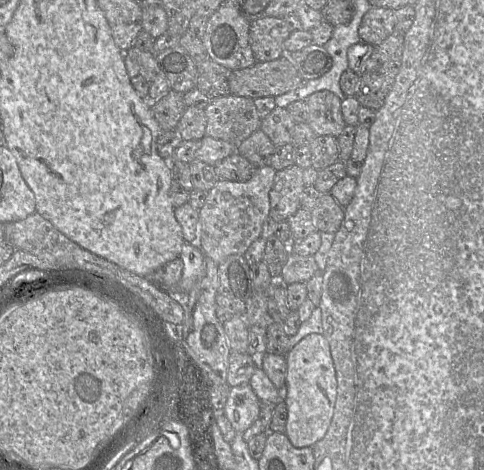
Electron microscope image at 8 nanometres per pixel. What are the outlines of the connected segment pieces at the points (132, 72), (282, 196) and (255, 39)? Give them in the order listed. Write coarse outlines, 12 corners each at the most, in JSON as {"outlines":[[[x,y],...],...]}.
{"outlines":[[[131,47],[124,63],[136,93],[148,99],[156,54]],[[298,165],[276,172],[269,216],[287,220],[301,208],[305,188]],[[284,18],[250,23],[250,46],[258,62],[285,55],[291,31]]]}

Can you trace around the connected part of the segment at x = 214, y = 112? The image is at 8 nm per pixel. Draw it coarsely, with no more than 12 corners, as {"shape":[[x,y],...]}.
{"shape":[[212,98],[205,136],[235,146],[260,129],[251,98]]}

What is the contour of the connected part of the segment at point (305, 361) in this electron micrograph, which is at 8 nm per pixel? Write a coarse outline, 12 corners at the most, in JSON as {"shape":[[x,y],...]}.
{"shape":[[328,340],[287,353],[288,420],[296,448],[329,428],[337,396]]}

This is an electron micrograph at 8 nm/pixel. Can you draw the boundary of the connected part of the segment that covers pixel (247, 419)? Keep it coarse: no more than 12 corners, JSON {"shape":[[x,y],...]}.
{"shape":[[249,383],[231,387],[223,409],[237,433],[260,413]]}

